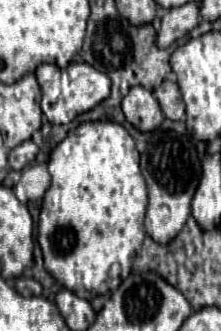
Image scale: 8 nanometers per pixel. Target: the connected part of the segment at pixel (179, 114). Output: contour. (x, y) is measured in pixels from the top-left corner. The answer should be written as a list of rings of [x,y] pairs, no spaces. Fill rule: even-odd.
[[[164,80],[156,90],[154,90],[156,100],[160,102],[160,108],[168,120],[184,120],[184,102],[182,94],[178,90],[178,84],[172,80]]]

